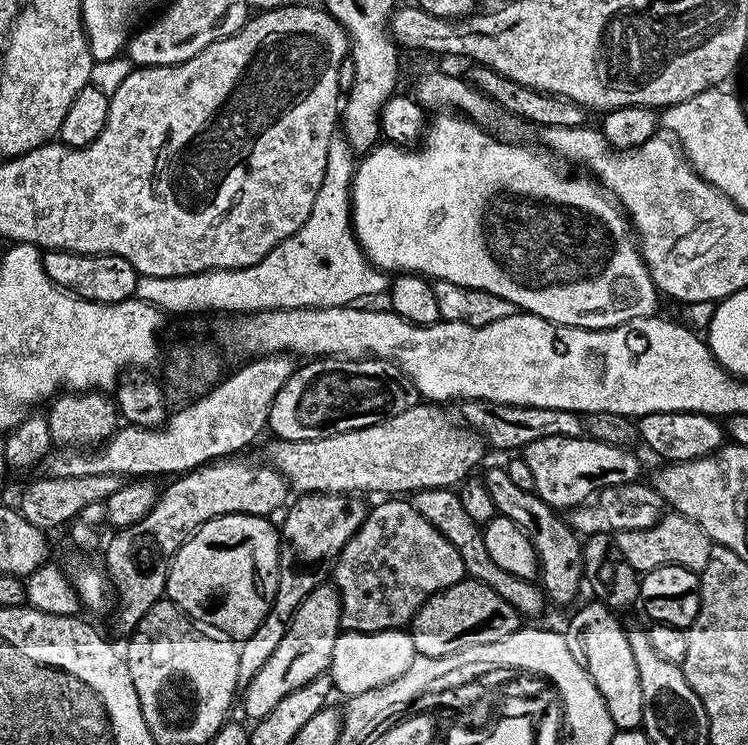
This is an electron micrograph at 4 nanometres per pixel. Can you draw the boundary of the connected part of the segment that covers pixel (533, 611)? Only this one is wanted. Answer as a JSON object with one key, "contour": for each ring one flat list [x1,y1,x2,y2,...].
{"contour":[[451,487,422,488,418,492,411,493,412,509,418,514,422,514,422,518,426,518,426,522,430,522,430,526,434,526,446,537,450,546,454,546,454,550,458,550,458,558,462,558,464,571,471,579,490,586,490,590,494,590,494,594,506,598,506,602,510,602,510,606,514,606,514,610,519,612,521,617,542,615,544,604,546,605,543,591,532,580,523,580,521,576,515,576,502,570,502,566,496,565,494,558,490,558,490,554,486,554,486,542,481,525,479,523,476,525,475,518,468,513,467,506,460,501,459,494,454,491,456,490]]}

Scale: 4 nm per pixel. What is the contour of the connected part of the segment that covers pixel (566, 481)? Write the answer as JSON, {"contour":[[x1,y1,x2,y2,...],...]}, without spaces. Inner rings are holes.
{"contour":[[559,434,541,435,532,440,523,449,522,458,530,466,530,474,534,474,534,491,547,504,557,510,572,510,585,502,599,488,608,488,622,484,631,484,637,479,640,464,627,447,618,444,605,444,600,440,585,438,579,440,576,434,561,436]]}

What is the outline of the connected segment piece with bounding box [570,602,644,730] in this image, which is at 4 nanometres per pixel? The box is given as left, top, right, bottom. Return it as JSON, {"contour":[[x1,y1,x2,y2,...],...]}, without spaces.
{"contour":[[591,603,573,614,572,624,576,629,570,635,570,643,577,653,582,654,583,663,598,686,606,702,606,710,610,710,610,718,617,729,639,729,644,722,644,699,638,678,636,648,620,629,620,624,616,621,617,613,606,604]]}

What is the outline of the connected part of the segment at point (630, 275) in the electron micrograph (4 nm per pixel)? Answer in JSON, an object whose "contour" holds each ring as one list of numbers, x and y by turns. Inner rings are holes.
{"contour":[[440,110,433,116,436,117,433,120,431,117,419,146,405,150,391,142,384,142,371,149,361,159,365,159,361,164,359,161,355,165,350,189,352,228,365,256,375,267,381,270,405,268,403,270,405,273,419,274,421,277,433,276,436,282,452,284,459,289,486,291,505,299,506,302,516,304,517,309,525,313,540,316,552,324,564,324,566,327,614,328,620,324,629,324,631,320,640,320,653,315,655,308,652,307,656,304,658,289,640,256,638,241,629,217,623,207,591,175,567,176,562,169,556,168,557,157,549,149,543,146,527,148,529,145,524,142,500,140,488,129,481,128,467,116,457,114,455,111]]}

